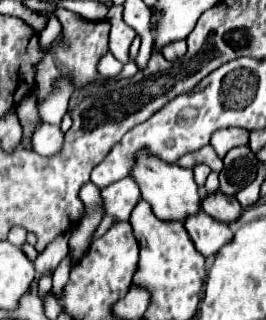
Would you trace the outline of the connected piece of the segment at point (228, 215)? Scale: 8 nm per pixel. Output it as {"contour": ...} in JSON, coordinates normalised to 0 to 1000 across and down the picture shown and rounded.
{"contour":[[[808,603],[763,622],[763,659],[793,672],[808,691],[861,703],[906,678],[914,647],[883,616],[846,609],[846,603]]]}

